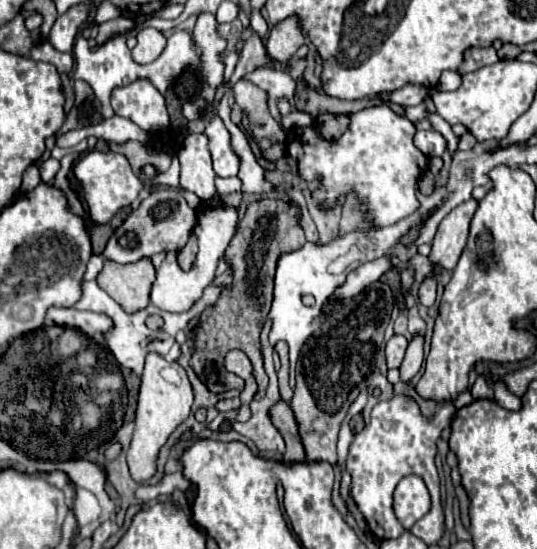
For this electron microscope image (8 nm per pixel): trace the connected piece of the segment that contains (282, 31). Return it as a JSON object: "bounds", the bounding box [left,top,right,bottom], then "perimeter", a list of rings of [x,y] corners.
{"bounds":[266,16,306,62],"perimeter":[[[290,16],[282,22],[278,22],[268,36],[266,50],[268,54],[278,62],[288,62],[292,54],[306,42],[306,36],[298,24],[296,16]]]}

